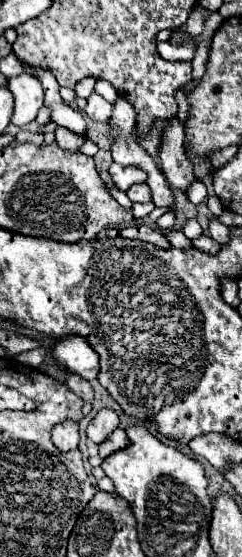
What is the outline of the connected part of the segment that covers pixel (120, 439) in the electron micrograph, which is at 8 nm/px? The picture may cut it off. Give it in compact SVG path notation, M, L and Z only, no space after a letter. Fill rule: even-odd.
M117 428L117 430L113 430L113 434L109 434L109 438L107 438L105 442L99 444L99 456L101 456L101 458L107 458L109 454L125 448L127 444L129 444L129 440L127 440L127 436L125 436L125 430Z

